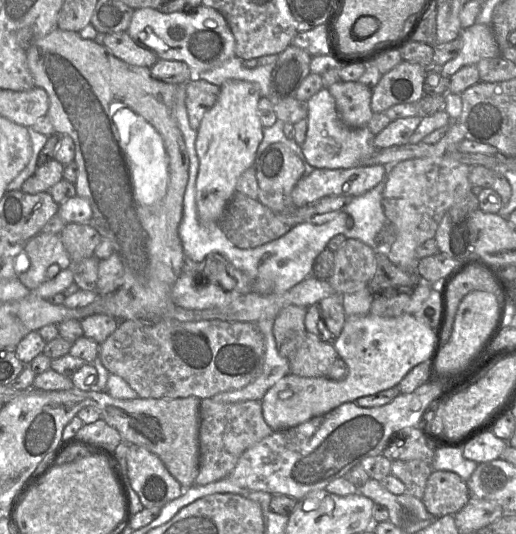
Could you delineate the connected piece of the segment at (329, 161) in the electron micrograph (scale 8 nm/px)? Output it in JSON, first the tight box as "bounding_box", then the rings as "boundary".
{"bounding_box":[301,88,378,169],"boundary":[[[322,88],[307,101],[307,134],[301,145],[308,163],[313,168],[346,169],[363,166],[378,150],[374,145],[375,135],[367,126],[352,128],[340,119],[336,102],[327,88]]]}

